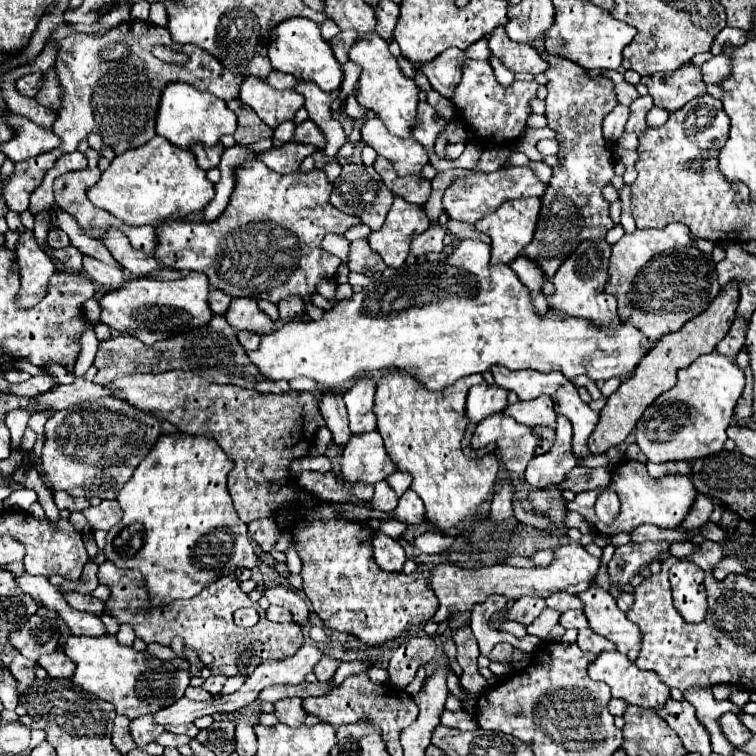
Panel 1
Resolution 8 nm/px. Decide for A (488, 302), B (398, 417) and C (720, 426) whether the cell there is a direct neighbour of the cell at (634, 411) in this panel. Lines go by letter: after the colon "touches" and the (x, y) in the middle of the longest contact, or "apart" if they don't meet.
A: touches (639, 362)
B: apart
C: touches (672, 386)

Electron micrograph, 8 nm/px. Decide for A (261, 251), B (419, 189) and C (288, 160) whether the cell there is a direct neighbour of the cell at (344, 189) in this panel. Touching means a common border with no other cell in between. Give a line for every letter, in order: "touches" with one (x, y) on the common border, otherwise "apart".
A: touches (339, 209)
B: touches (382, 181)
C: apart

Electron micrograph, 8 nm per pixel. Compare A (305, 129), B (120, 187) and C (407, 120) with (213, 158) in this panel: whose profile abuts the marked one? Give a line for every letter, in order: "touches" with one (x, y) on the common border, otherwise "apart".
A: apart
B: touches (197, 161)
C: apart

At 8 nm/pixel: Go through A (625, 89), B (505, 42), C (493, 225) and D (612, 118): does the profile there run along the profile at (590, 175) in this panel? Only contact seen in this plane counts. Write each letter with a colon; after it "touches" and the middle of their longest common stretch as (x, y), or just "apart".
A: touches (616, 94)
B: touches (547, 62)
C: touches (535, 227)
D: touches (602, 125)

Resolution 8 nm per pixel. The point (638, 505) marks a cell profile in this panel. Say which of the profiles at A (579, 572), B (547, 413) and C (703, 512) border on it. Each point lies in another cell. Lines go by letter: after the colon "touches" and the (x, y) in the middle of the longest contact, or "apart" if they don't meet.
A: apart
B: apart
C: touches (688, 510)

